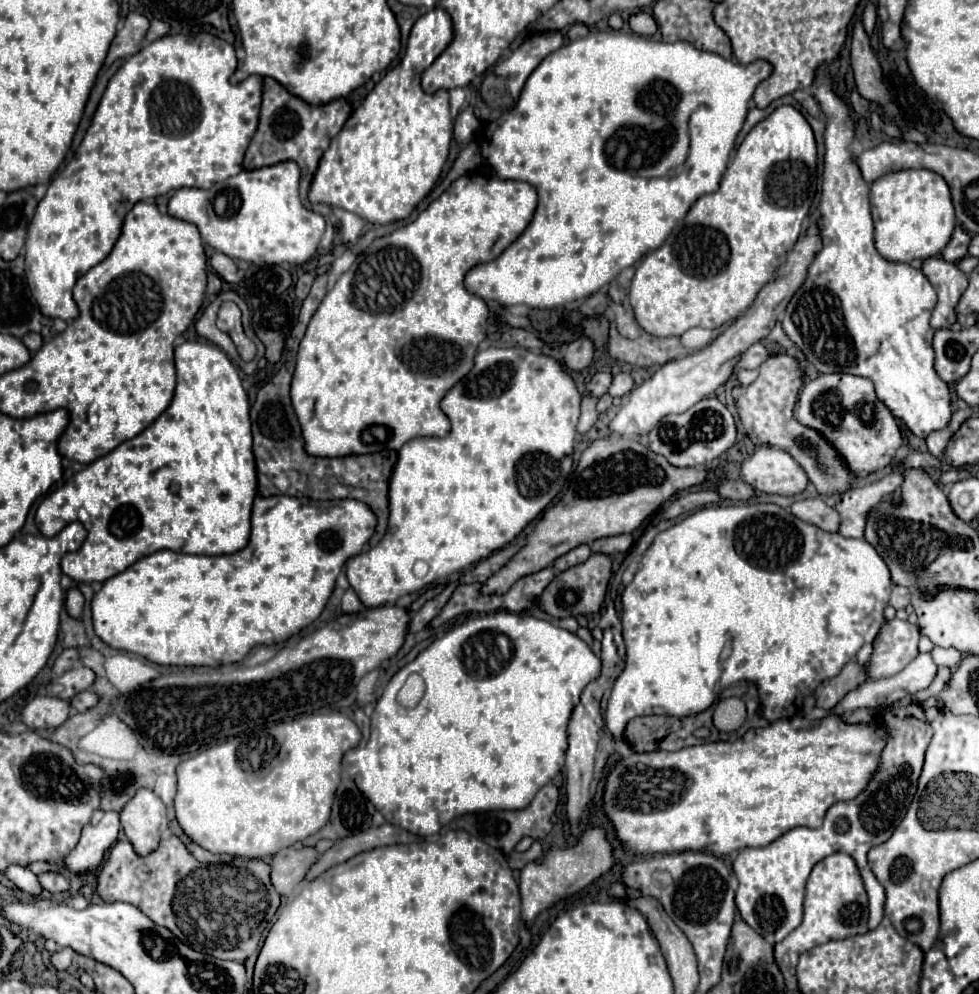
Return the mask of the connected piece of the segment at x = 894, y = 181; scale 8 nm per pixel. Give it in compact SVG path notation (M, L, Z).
M901 170L871 184L871 214L875 222L875 246L893 262L931 258L947 246L955 230L955 210L947 182L933 170Z

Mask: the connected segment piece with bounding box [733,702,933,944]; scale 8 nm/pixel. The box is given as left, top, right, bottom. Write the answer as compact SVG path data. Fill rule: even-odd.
M909 704L903 708L889 706L881 720L891 732L891 740L881 752L881 768L871 778L869 786L849 802L835 802L825 816L821 828L793 828L785 832L781 838L771 842L763 848L743 848L733 862L733 872L739 880L739 888L735 894L735 904L741 918L767 942L777 944L787 938L803 920L803 898L805 898L805 884L807 878L817 862L827 858L829 854L841 850L853 856L861 878L865 882L869 894L869 930L875 930L883 920L885 908L885 890L881 882L869 868L867 852L883 844L891 838L899 822L903 820L907 806L911 804L917 792L917 778L921 774L923 756L927 744L933 736L931 724L925 718L925 712L919 704ZM761 892L761 904L759 904ZM761 906L765 912L761 912Z

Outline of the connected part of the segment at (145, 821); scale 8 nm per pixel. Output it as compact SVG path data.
M137 790L135 798L121 810L121 826L135 852L147 856L157 848L163 830L169 826L165 804L153 790Z

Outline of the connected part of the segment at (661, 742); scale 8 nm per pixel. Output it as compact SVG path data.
M641 716L627 724L625 740L635 752L679 750L683 748L683 726L671 716Z

